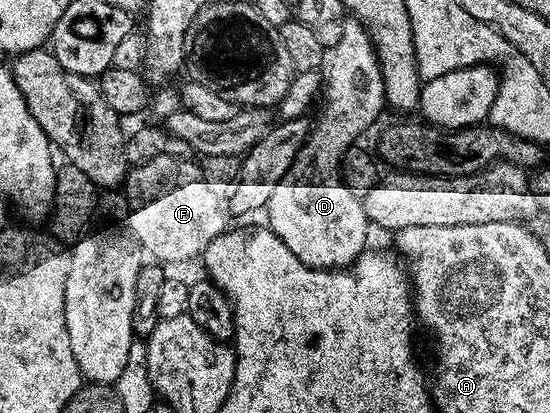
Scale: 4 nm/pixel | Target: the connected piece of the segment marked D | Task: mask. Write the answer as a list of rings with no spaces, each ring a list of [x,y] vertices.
[[[348,19],[344,23],[340,43],[329,54],[320,105],[321,101],[318,122],[307,132],[302,150],[284,179],[270,188],[264,216],[284,247],[309,269],[345,269],[367,248],[366,232],[371,232],[372,226],[364,215],[361,196],[342,182],[342,157],[387,108],[382,64],[359,21]]]

